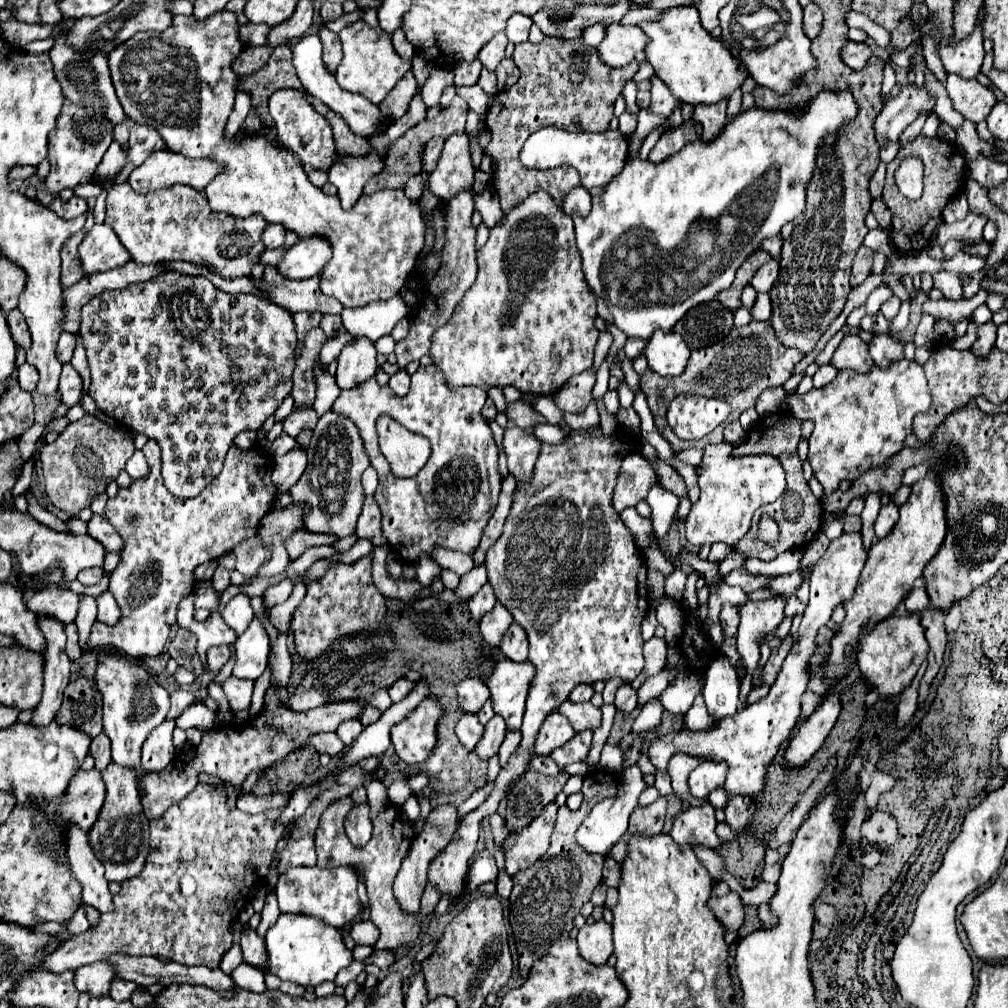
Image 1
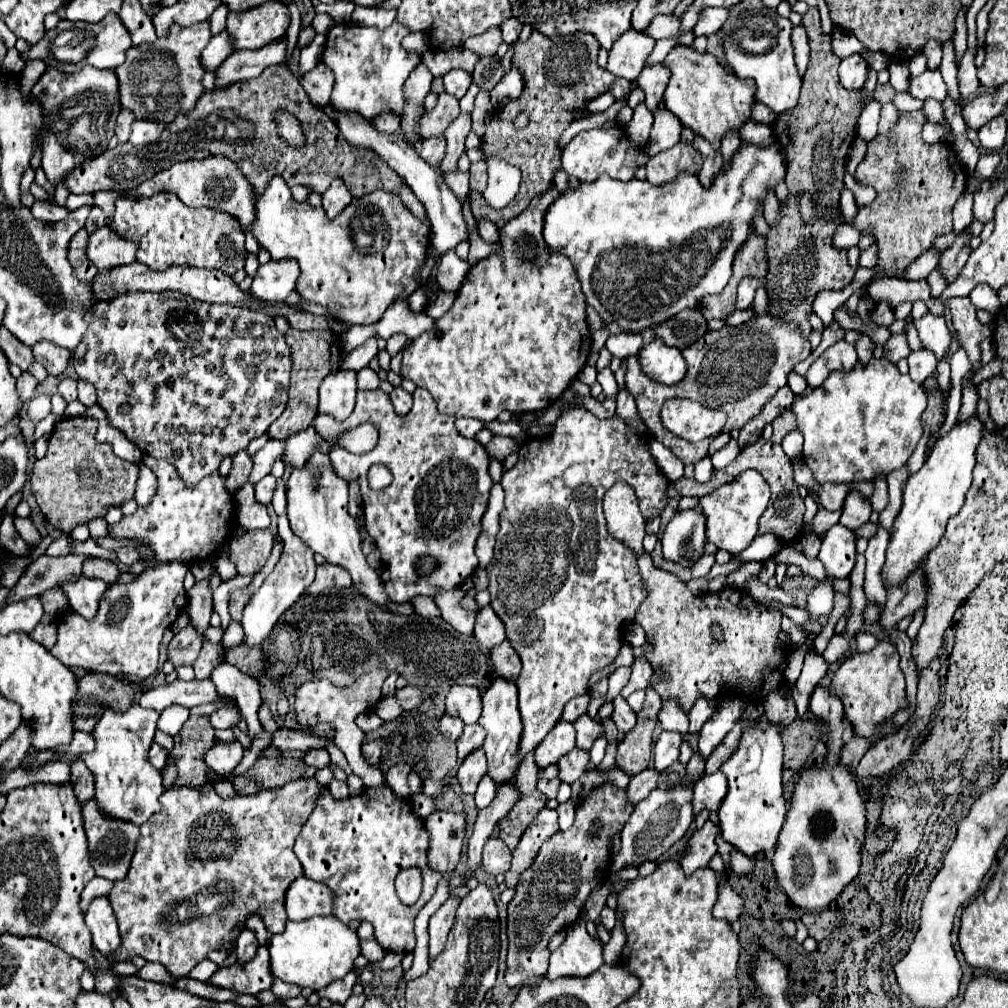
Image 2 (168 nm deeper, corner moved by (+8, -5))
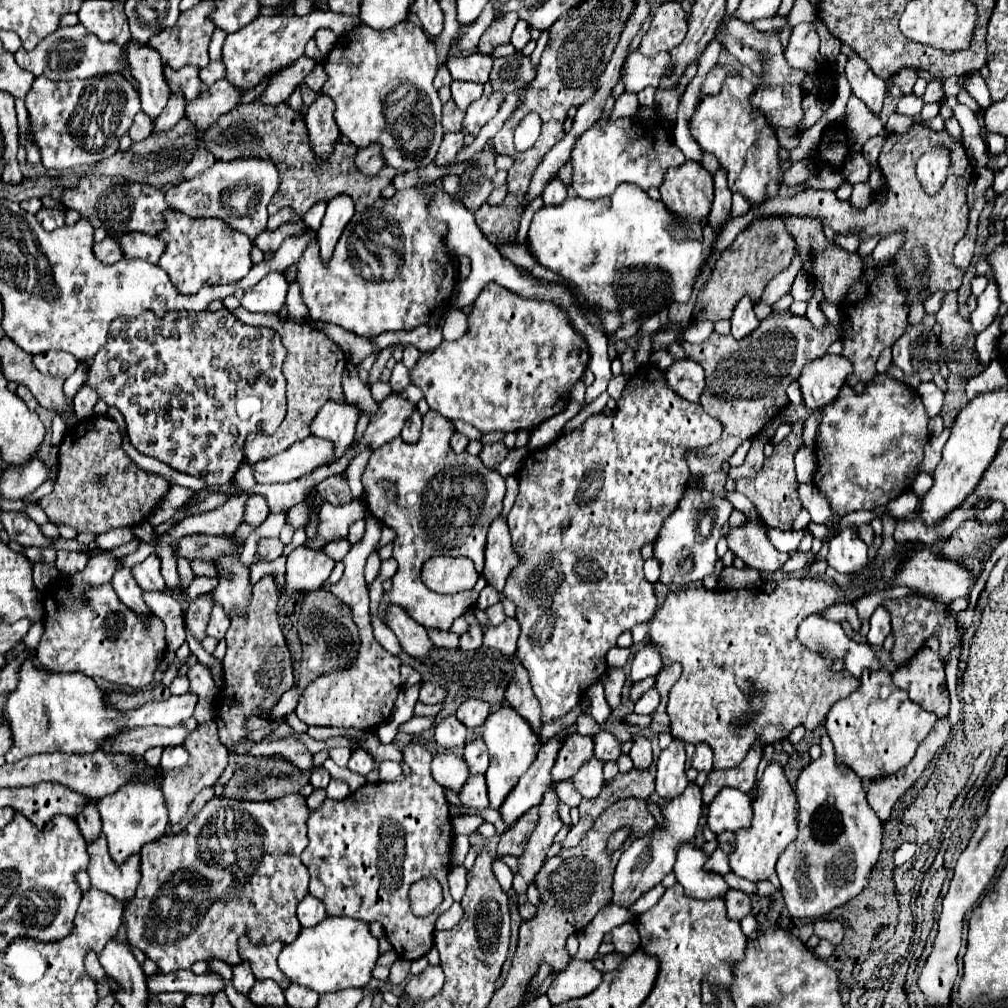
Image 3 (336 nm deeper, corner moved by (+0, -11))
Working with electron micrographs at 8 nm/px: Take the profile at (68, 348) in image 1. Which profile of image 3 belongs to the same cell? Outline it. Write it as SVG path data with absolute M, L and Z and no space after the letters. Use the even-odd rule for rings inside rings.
M65 351L37 353L33 357L33 363L41 373L51 375L51 377L61 377L61 379L67 379L79 367L79 359L75 359L73 355L69 355Z

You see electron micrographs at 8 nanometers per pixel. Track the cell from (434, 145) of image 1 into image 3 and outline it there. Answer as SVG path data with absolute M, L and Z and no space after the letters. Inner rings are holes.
M447 133L443 137L443 143L435 155L435 165L437 167L445 167L445 165L451 165L457 157L457 153L461 151L463 147L463 135L461 133Z

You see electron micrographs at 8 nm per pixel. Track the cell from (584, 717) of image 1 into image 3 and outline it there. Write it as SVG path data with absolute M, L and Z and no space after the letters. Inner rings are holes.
M599 731L595 737L595 757L601 761L617 761L621 755L621 743L609 731Z

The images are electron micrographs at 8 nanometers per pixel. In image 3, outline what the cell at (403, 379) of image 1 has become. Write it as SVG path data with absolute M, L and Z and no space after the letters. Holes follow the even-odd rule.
M415 409L413 415L409 415L409 419L405 421L405 427L401 431L401 437L407 441L407 443L415 443L421 435L421 413Z

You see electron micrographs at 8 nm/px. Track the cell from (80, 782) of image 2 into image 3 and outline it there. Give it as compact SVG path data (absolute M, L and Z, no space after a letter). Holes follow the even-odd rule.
M89 799L85 807L81 809L81 815L77 815L77 825L85 841L93 841L101 833L101 817L99 817L99 811L93 799Z

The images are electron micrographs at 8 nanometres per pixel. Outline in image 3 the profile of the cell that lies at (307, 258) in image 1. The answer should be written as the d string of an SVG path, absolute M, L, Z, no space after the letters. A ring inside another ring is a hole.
M273 271L265 275L255 287L245 291L241 299L241 307L259 313L279 313L285 305L287 291L289 291L289 283L285 275Z

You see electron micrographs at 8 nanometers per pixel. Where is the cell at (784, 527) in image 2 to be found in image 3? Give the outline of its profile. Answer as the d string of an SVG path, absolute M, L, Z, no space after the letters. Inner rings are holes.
M803 421L793 423L791 433L781 443L777 443L775 449L773 449L773 455L765 459L763 469L755 477L739 479L735 483L735 489L739 493L745 493L751 499L751 503L755 505L755 509L759 511L759 515L763 517L767 527L777 527L777 529L791 531L795 515L801 511L801 499L797 495L799 483L795 479L795 465L793 465L793 455L799 449L799 445L803 443L801 441L801 431L803 431Z

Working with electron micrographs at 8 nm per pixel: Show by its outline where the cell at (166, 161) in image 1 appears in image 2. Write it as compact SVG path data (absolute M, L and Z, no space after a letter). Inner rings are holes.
M209 155L203 161L193 161L193 159L181 161L181 165L173 165L171 169L157 173L149 181L143 181L135 189L135 195L137 197L151 197L151 195L161 193L161 191L175 193L189 207L209 207L209 209L217 209L217 211L223 211L223 213L235 217L241 225L241 231L245 233L247 251L249 253L259 251L257 239L251 233L251 225L255 221L255 217L253 217L253 213L255 213L255 191L253 191L251 183L245 179L245 175L241 173L239 165L235 161L231 161L229 157Z

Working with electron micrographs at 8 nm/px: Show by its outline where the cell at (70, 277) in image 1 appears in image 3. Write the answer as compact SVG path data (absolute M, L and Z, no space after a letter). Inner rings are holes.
M109 237L105 241L101 241L101 243L93 243L93 253L105 265L117 263L117 261L123 259L123 253L121 253L119 245L113 239L109 239Z

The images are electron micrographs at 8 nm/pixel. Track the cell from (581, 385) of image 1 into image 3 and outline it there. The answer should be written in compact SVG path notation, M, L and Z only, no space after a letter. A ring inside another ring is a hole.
M661 369L637 371L629 379L629 383L623 391L621 401L617 403L615 415L601 415L601 413L593 415L581 427L577 427L571 433L565 433L563 437L549 443L549 447L541 447L541 451L529 451L521 471L517 473L519 495L507 517L507 523L509 523L509 529L513 535L513 551L517 551L517 555L521 555L521 563L517 563L517 567L509 573L503 593L507 599L511 599L515 603L515 611L517 611L515 617L521 625L521 635L517 641L517 657L531 675L533 693L541 703L541 721L543 723L559 721L569 711L573 711L577 707L577 703L581 701L581 697L585 695L585 691L605 675L605 671L607 671L605 655L611 647L617 645L617 637L623 631L631 629L633 625L647 623L653 617L653 613L657 609L657 595L655 595L655 587L643 575L641 547L655 539L657 531L661 529L661 523L665 523L665 519L677 509L677 503L681 501L681 495L685 493L687 481L691 477L689 467L683 459L685 451L693 449L693 447L697 447L697 449L709 447L709 445L717 443L717 439L721 437L721 423L717 423L717 419L713 419L709 413L705 413L699 403L689 403L687 399L681 399L675 391L671 391L665 385Z

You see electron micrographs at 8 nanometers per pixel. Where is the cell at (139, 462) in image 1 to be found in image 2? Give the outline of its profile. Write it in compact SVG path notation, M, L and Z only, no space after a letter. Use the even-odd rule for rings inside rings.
M139 463L139 479L137 479L137 491L135 491L137 505L139 507L149 505L155 493L157 493L157 477L155 477L155 473L145 463Z

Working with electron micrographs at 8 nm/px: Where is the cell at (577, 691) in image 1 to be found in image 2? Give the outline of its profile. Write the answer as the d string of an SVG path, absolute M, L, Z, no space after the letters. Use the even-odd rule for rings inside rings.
M581 695L581 697L573 697L573 701L569 701L569 705L565 705L565 713L563 719L573 723L577 721L581 715L587 713L587 705L589 705L589 695Z

